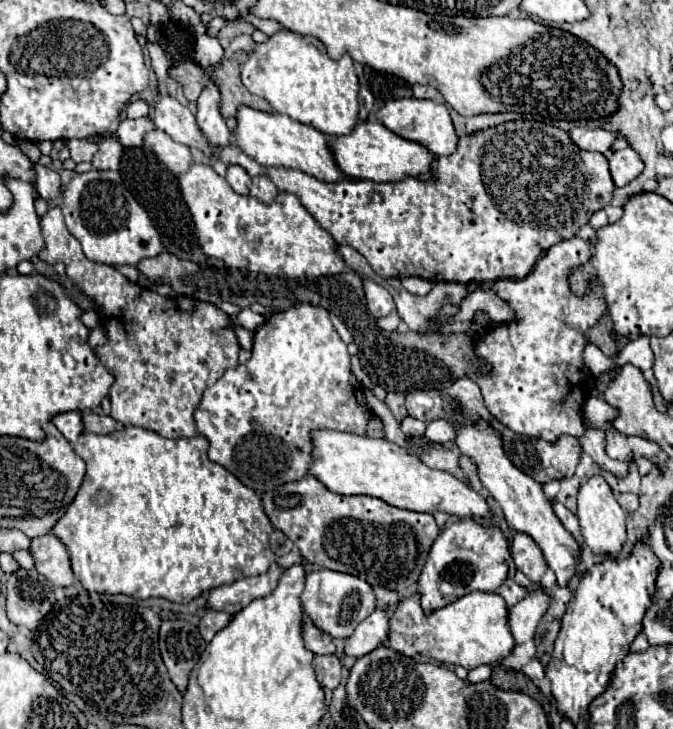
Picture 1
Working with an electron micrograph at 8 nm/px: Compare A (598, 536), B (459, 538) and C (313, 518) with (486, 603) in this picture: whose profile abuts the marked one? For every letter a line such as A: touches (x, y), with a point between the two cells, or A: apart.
A: apart
B: touches (449, 602)
C: touches (408, 594)

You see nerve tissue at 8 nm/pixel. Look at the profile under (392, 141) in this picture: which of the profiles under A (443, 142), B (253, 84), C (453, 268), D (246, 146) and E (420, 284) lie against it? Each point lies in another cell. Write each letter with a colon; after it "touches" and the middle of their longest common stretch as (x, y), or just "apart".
A: touches (406, 137)
B: touches (348, 133)
C: touches (402, 179)
D: touches (337, 163)
E: apart

